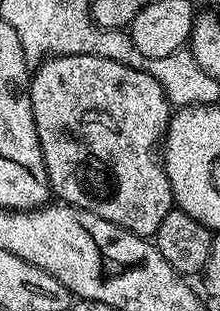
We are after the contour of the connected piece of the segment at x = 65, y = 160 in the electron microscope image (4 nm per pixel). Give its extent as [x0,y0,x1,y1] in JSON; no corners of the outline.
[30,56,174,237]

